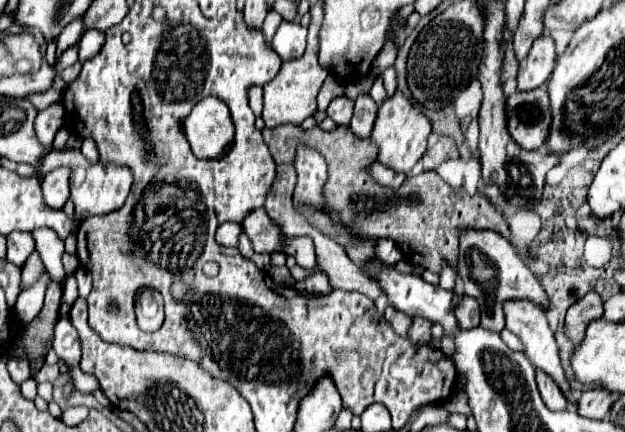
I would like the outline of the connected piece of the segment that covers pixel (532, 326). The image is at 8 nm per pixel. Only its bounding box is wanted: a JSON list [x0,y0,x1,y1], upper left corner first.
[504,299,570,399]

